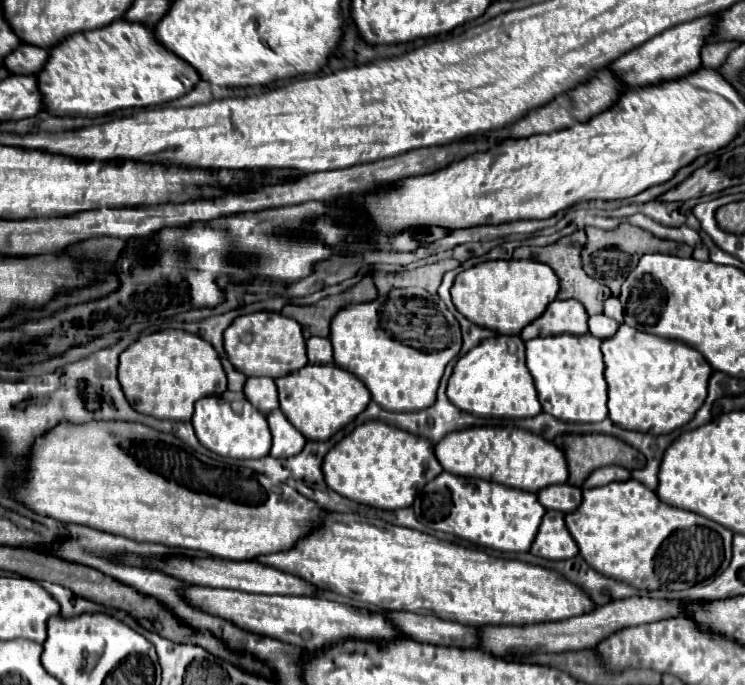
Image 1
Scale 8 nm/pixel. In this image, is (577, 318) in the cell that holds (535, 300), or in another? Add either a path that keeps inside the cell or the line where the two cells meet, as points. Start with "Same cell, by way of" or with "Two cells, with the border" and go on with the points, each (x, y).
Two cells, with the border (520, 335), (528, 324), (542, 316), (546, 308), (554, 300), (557, 300)

